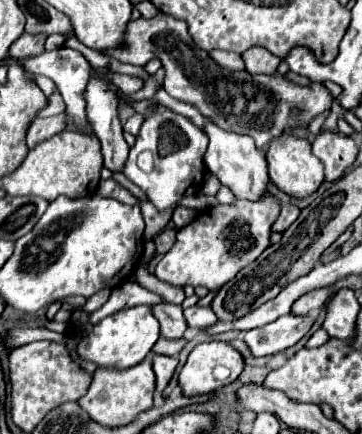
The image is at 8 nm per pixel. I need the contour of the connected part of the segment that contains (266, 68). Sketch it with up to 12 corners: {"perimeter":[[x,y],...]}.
{"perimeter":[[259,46],[245,50],[243,62],[251,74],[275,74],[281,62]]}

